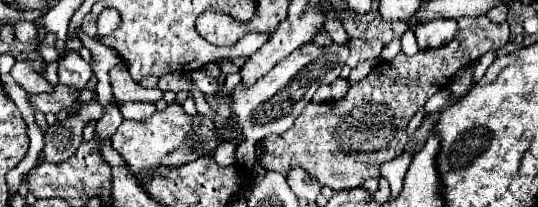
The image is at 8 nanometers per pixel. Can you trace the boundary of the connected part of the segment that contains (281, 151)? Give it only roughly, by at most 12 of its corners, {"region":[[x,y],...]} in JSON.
{"region":[[458,18],[446,46],[376,64],[260,140],[258,164],[334,190],[380,178],[406,126],[508,22]]}

